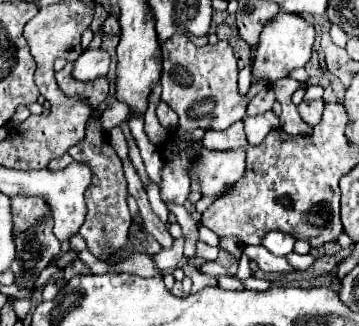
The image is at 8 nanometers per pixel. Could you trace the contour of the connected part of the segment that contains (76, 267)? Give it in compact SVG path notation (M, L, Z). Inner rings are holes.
M76 259L76 261L72 261L72 263L64 269L64 279L66 282L69 282L72 275L80 275L80 273L92 273L92 271L90 271L90 267L86 267L80 259Z

